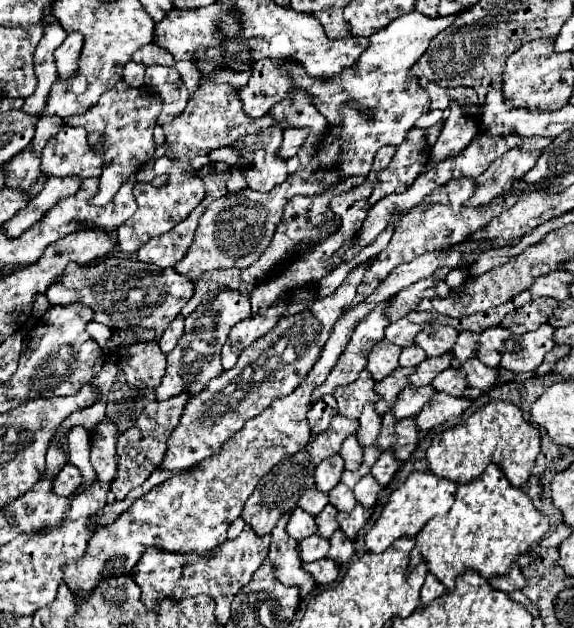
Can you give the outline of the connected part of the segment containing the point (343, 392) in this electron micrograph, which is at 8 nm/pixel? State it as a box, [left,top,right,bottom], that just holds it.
[335,371,379,419]

